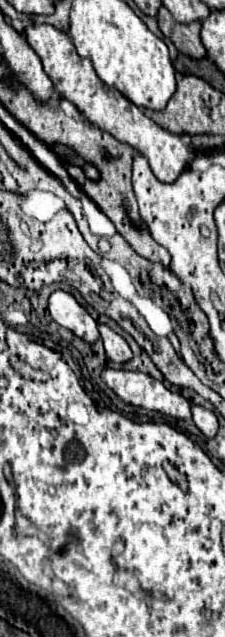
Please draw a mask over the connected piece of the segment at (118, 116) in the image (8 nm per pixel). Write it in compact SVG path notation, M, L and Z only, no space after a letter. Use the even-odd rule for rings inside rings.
M40 24L40 26L28 26L24 30L24 38L30 44L30 48L40 56L44 72L54 82L56 92L64 100L72 102L96 128L110 132L120 142L126 142L134 150L144 154L158 180L174 182L178 178L178 174L182 170L186 170L188 162L196 154L196 146L184 144L178 134L170 134L170 132L162 130L148 116L144 116L144 112L140 108L136 108L130 100L126 100L120 92L116 92L114 88L108 88L92 70L92 62L86 58L78 58L76 48L66 32L56 30L50 24Z

